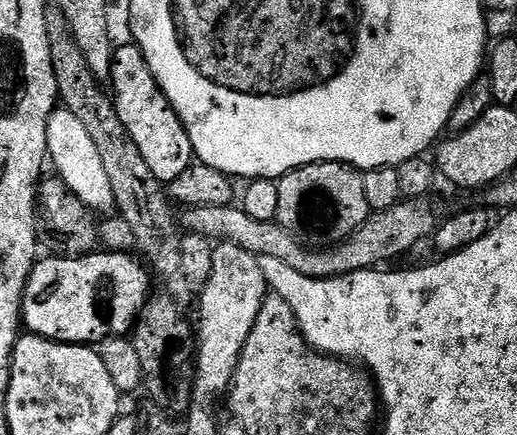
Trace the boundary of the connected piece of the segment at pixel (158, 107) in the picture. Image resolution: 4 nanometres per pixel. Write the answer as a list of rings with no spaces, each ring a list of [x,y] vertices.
[[[129,44],[114,49],[114,66],[108,78],[108,84],[114,88],[112,100],[120,115],[120,123],[124,123],[126,133],[132,135],[132,143],[140,147],[140,155],[144,155],[144,163],[148,163],[152,175],[156,175],[160,182],[169,183],[176,179],[176,175],[188,171],[188,167],[195,164],[194,148],[184,123],[156,83],[142,50],[137,44]]]

